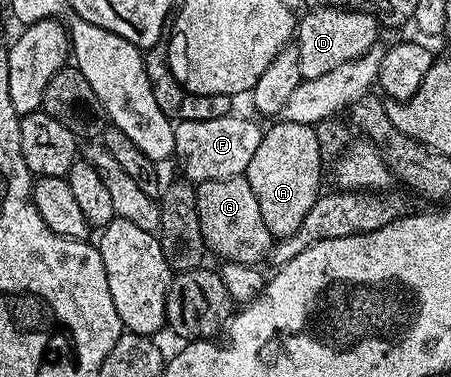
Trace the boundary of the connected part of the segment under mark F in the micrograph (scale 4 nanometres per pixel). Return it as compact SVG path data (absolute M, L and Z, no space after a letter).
M231 115L220 119L177 122L174 125L174 157L182 168L181 176L191 183L243 176L248 163L252 163L252 155L256 155L256 147L260 147L264 132L263 126L254 121Z

